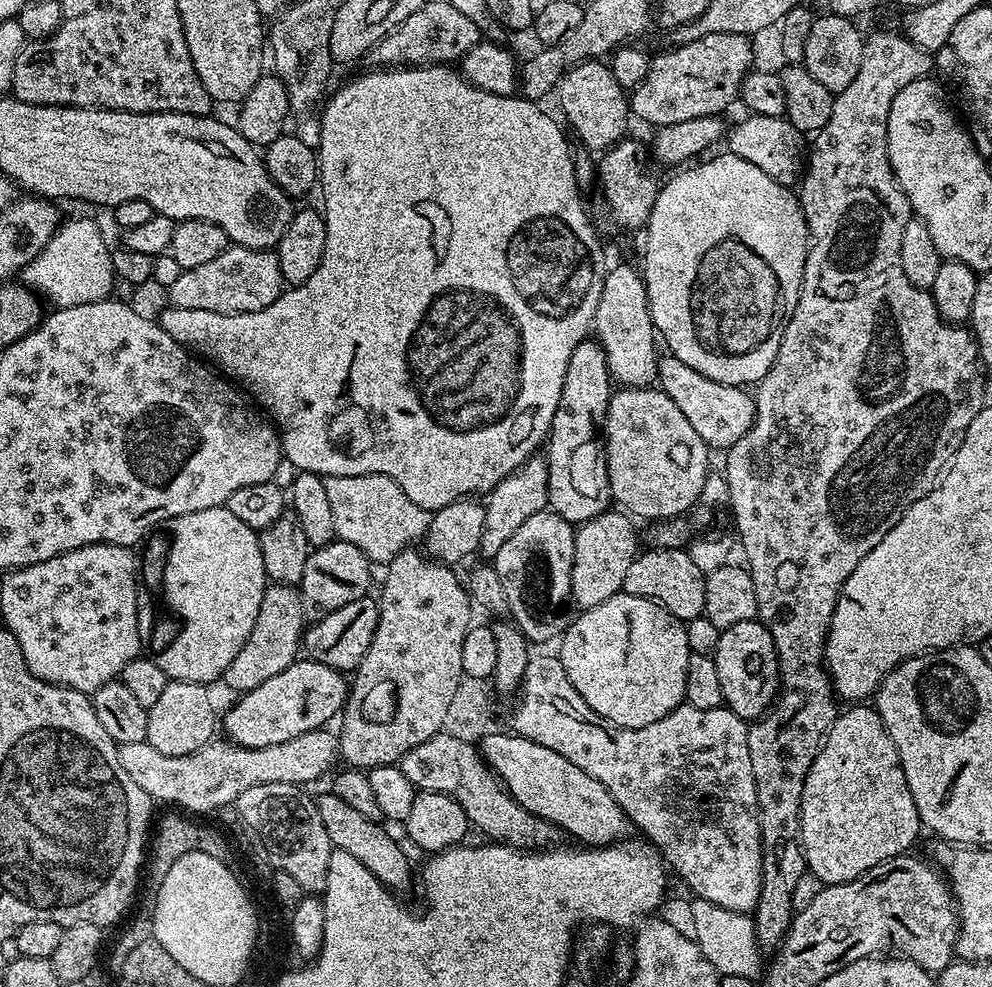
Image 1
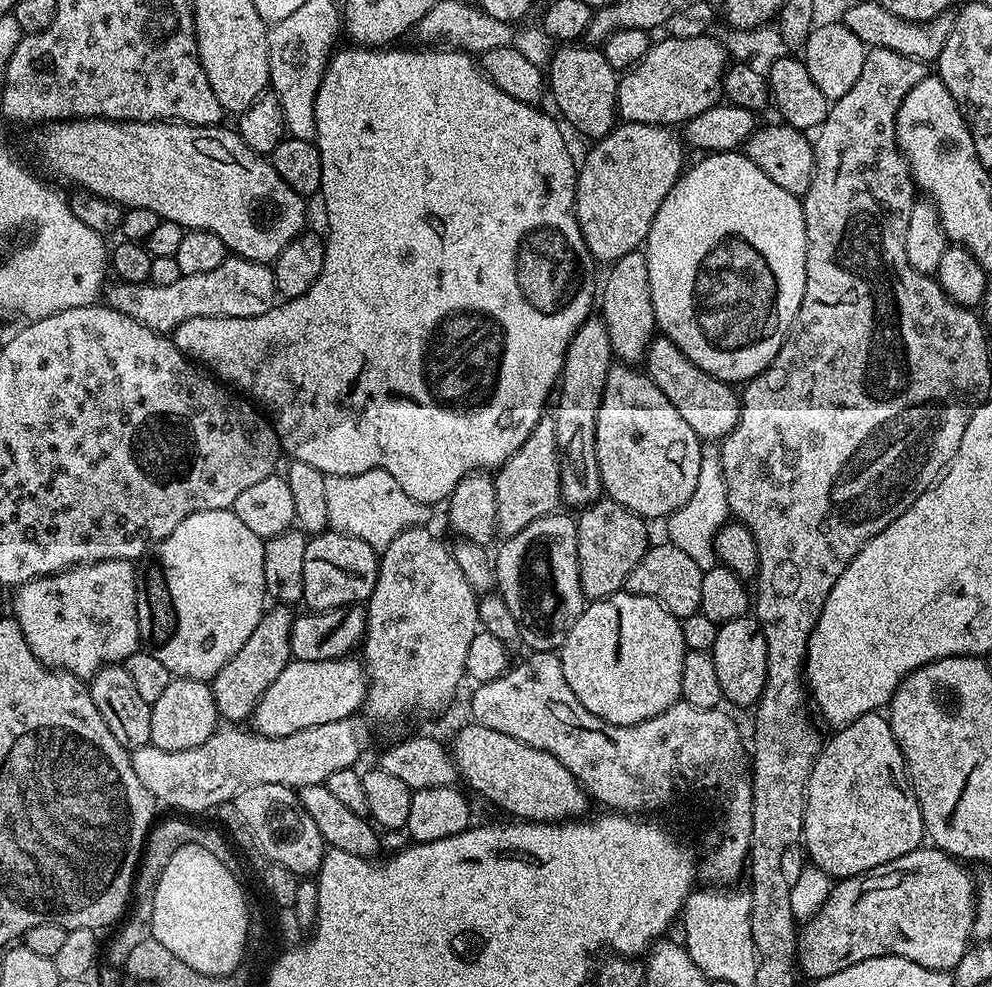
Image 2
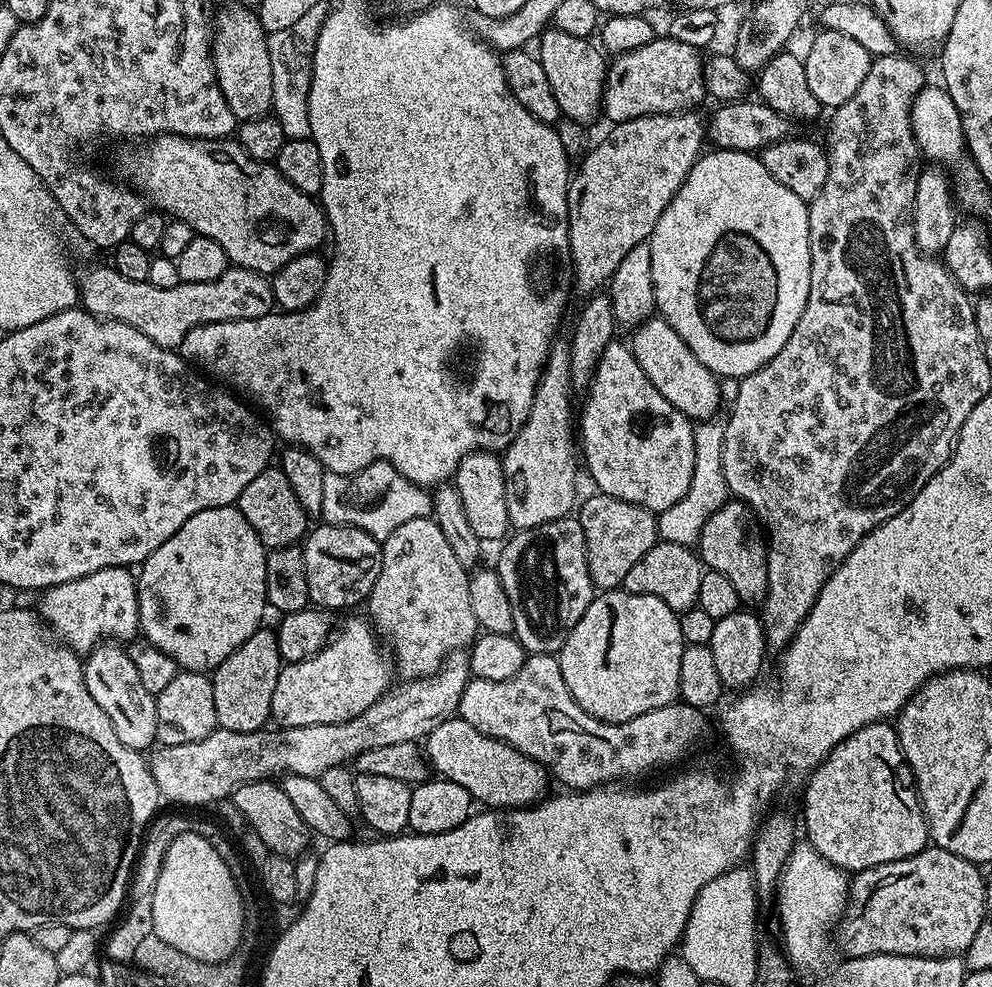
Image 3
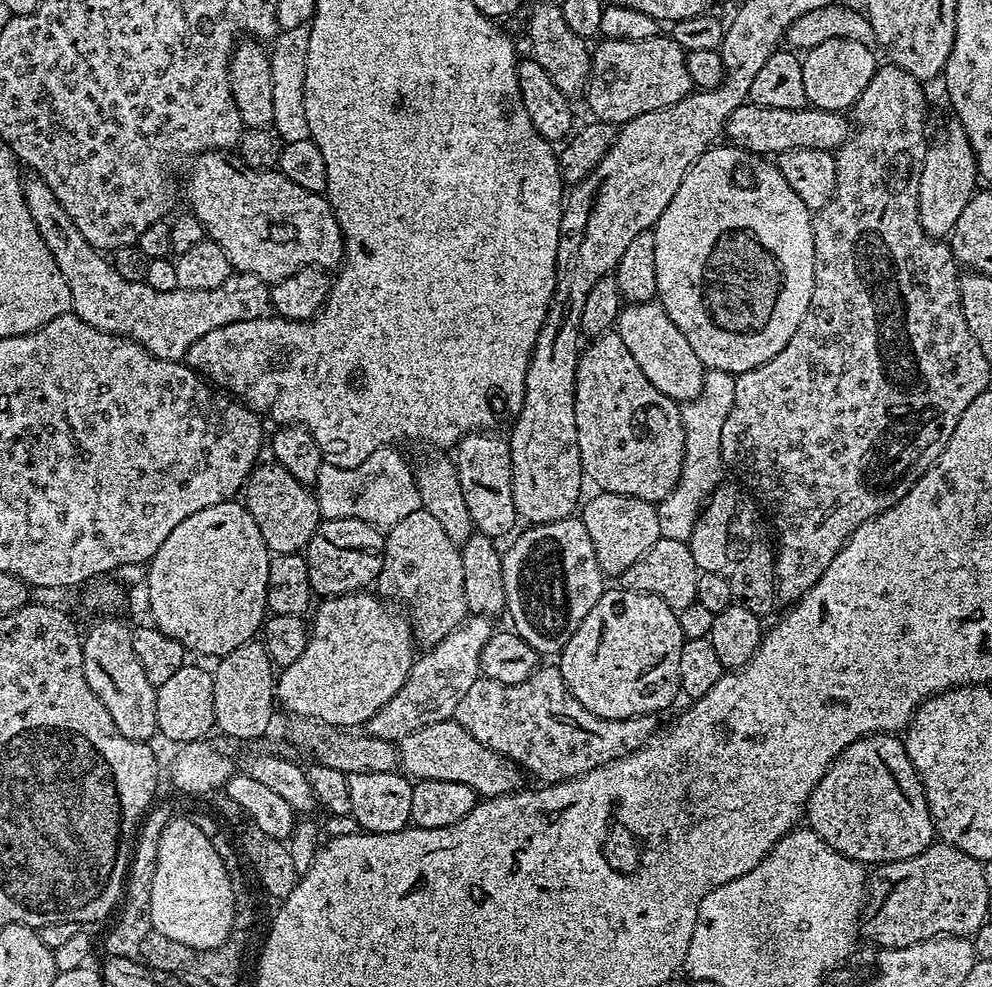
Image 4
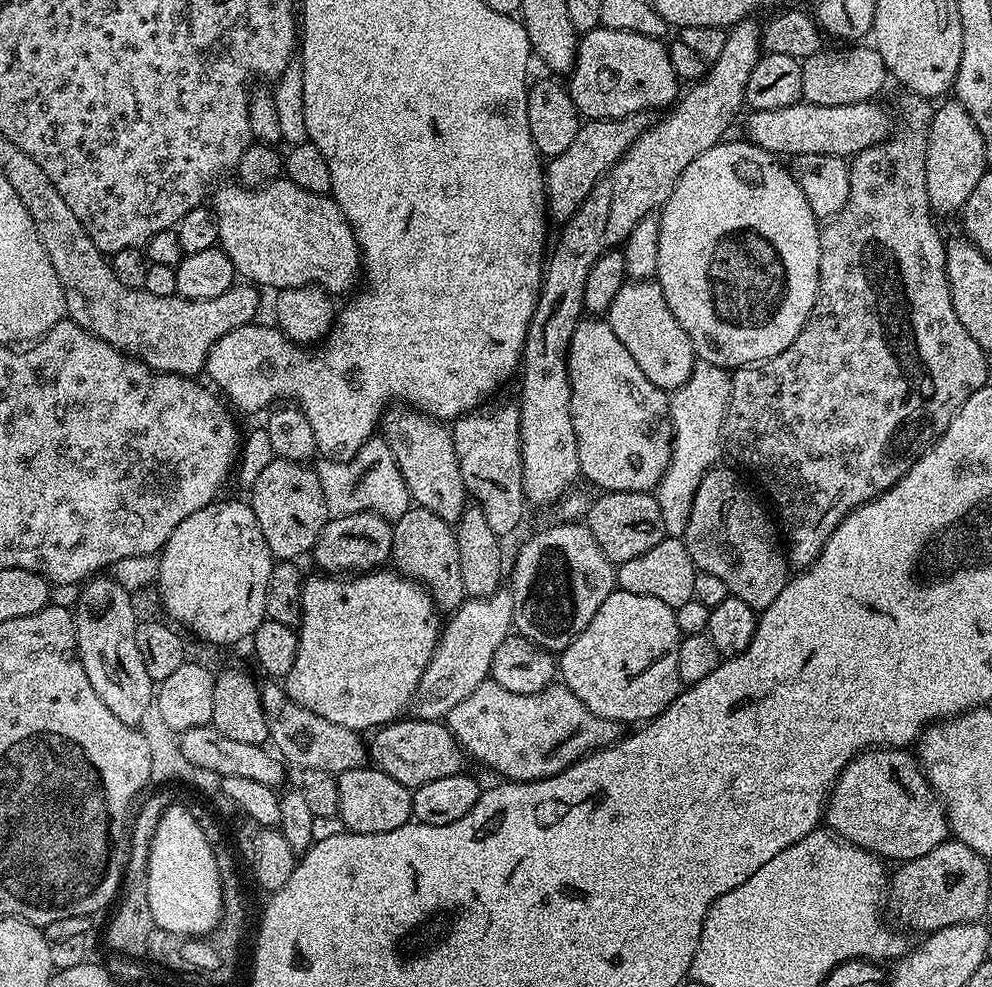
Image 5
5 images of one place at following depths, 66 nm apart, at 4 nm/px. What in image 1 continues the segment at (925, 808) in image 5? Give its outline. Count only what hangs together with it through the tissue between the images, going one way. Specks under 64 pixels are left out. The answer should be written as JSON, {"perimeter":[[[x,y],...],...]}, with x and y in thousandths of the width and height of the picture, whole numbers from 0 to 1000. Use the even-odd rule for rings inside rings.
{"perimeter":[[[871,711],[852,717],[855,718],[852,721],[850,718],[844,724],[843,730],[837,736],[837,740],[834,746],[832,746],[830,754],[827,755],[827,762],[823,765],[821,772],[817,776],[817,784],[813,784],[810,795],[808,796],[805,852],[810,859],[810,874],[814,882],[822,888],[828,897],[857,894],[861,890],[873,886],[873,881],[877,881],[897,869],[912,866],[918,860],[915,858],[926,849],[927,843],[929,844],[925,817],[921,817],[921,809],[917,804],[917,796],[913,796],[913,784],[909,780],[909,772],[905,768],[905,760],[901,756],[897,744],[893,744],[893,736],[889,732],[889,727],[883,721],[882,716],[876,715]]]}

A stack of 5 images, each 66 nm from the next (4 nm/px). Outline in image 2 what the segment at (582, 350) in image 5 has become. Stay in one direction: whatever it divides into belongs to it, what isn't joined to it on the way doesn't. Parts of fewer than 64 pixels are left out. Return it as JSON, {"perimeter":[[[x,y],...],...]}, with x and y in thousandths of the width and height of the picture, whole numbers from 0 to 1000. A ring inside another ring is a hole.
{"perimeter":[[[629,367],[618,368],[611,379],[607,407],[601,424],[601,463],[612,506],[631,513],[639,521],[672,525],[696,508],[704,490],[708,447],[696,436],[692,424],[675,411],[671,399],[644,372]]]}

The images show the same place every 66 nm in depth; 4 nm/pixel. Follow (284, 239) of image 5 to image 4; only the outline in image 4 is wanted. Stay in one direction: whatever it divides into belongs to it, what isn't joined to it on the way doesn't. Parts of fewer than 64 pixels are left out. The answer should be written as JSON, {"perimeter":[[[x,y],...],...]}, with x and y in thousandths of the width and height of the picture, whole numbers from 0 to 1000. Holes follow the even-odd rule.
{"perimeter":[[[230,152],[221,154],[204,154],[201,158],[193,163],[194,171],[190,174],[190,183],[184,183],[183,199],[190,202],[189,210],[200,221],[200,225],[204,225],[209,242],[215,243],[220,249],[224,249],[224,257],[228,257],[228,261],[232,261],[235,273],[240,276],[251,276],[260,282],[264,282],[267,288],[273,290],[292,282],[300,274],[305,272],[326,272],[328,274],[342,273],[347,262],[347,238],[341,229],[341,221],[337,217],[337,213],[331,207],[330,198],[314,195],[304,188],[298,187],[297,184],[292,184],[283,176],[281,172],[271,172],[268,170],[253,170],[248,168],[248,164],[240,156],[235,156]]]}

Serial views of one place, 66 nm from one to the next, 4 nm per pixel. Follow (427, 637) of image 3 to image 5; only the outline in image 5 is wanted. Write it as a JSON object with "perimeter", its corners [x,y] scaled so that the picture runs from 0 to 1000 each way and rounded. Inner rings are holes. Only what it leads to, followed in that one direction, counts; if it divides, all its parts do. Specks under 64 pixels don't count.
{"perimeter":[[[415,513],[401,524],[395,531],[393,567],[404,584],[410,584],[426,593],[441,617],[459,618],[468,611],[470,601],[466,594],[466,578],[462,574],[460,541],[457,532],[442,525],[442,521]]]}

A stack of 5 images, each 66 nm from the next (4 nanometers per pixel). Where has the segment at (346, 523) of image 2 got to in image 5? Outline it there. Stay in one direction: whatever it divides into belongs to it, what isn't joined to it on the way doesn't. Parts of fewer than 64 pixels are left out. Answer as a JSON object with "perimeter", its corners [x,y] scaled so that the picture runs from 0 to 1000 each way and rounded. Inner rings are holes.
{"perimeter":[[[376,444],[352,466],[323,464],[317,470],[321,488],[325,488],[325,501],[329,505],[332,524],[348,524],[349,521],[377,519],[397,529],[411,519],[416,510],[409,488],[401,476],[401,470],[393,452],[386,444]]]}

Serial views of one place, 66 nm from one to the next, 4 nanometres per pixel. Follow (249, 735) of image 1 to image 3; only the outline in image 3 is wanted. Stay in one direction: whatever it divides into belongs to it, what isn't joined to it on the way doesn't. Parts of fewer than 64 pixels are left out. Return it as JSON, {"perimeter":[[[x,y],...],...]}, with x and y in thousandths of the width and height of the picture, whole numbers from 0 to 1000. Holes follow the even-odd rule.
{"perimeter":[[[363,624],[353,625],[344,636],[342,633],[341,639],[321,663],[283,676],[274,708],[273,728],[279,729],[279,735],[295,738],[349,732],[377,715],[377,711],[392,700],[396,678],[389,665],[387,670],[383,662],[385,652],[374,631]]]}

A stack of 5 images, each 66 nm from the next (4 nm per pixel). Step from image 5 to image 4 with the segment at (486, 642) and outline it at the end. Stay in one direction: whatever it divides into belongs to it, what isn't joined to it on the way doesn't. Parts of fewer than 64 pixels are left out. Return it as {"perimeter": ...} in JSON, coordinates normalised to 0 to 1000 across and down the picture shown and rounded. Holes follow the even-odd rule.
{"perimeter":[[[473,623],[471,628],[450,642],[446,650],[430,658],[426,662],[428,665],[420,664],[409,691],[405,691],[405,699],[401,699],[401,703],[397,703],[397,707],[393,707],[393,711],[389,711],[389,715],[385,715],[385,719],[371,729],[370,745],[401,752],[409,744],[425,740],[425,736],[438,736],[438,732],[457,728],[462,711],[466,711],[474,695],[485,688],[484,668],[498,639],[496,632],[493,625]]]}

